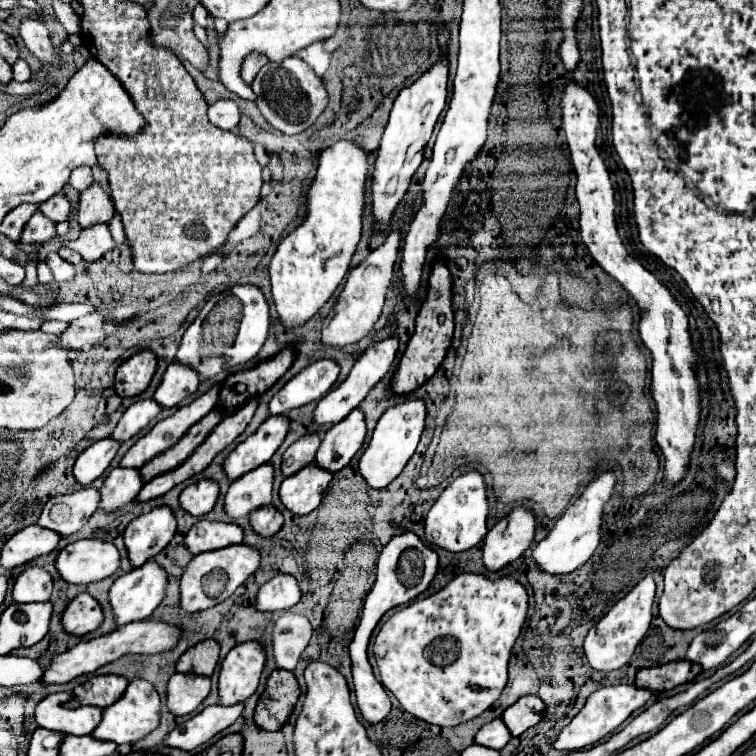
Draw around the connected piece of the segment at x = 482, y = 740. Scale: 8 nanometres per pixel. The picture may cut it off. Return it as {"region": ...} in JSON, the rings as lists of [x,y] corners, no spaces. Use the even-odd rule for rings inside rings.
{"region":[[[493,719],[491,723],[483,725],[479,729],[479,733],[475,735],[477,745],[497,749],[497,751],[501,751],[509,743],[509,739],[511,739],[511,733],[509,733],[507,725],[501,719]]]}

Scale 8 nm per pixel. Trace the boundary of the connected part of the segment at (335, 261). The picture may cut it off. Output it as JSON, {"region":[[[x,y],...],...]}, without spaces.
{"region":[[[339,139],[317,157],[317,175],[307,189],[307,215],[277,247],[271,263],[271,287],[277,313],[287,329],[311,319],[349,271],[351,257],[361,239],[365,181],[369,161],[367,151],[351,139]]]}

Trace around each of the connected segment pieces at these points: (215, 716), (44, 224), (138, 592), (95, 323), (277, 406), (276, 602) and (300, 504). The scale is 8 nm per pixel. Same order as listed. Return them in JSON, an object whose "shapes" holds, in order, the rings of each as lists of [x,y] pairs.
{"shapes":[[[[235,703],[229,707],[225,707],[225,705],[205,707],[201,713],[193,715],[183,725],[177,725],[175,731],[169,733],[165,743],[169,743],[171,747],[177,747],[177,749],[191,751],[191,749],[199,747],[201,743],[209,741],[213,735],[227,729],[231,723],[235,723],[237,717],[241,715],[241,711],[243,711],[243,703]]],[[[35,211],[35,215],[23,227],[19,243],[23,243],[23,245],[27,245],[27,243],[45,243],[45,241],[53,239],[55,235],[57,235],[55,223],[49,221],[41,211]]],[[[153,559],[115,579],[109,599],[117,617],[117,627],[147,619],[167,593],[167,571]]],[[[89,313],[85,317],[79,317],[69,323],[69,327],[59,335],[59,347],[77,351],[83,349],[85,345],[97,345],[101,343],[107,335],[103,329],[103,315],[99,313]]],[[[319,359],[301,369],[289,379],[283,389],[275,393],[269,403],[271,415],[287,413],[293,407],[301,407],[311,401],[319,401],[339,377],[339,363],[335,359]]],[[[279,573],[269,579],[257,593],[259,611],[285,611],[297,605],[301,599],[299,581],[289,573]]],[[[311,463],[303,467],[301,471],[283,479],[279,497],[291,513],[307,515],[321,503],[321,497],[331,477],[333,475],[327,469]]]]}

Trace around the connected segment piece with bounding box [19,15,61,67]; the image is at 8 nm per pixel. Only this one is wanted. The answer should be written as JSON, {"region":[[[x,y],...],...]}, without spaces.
{"region":[[[41,15],[37,17],[23,17],[19,25],[19,35],[25,41],[27,49],[35,53],[43,63],[49,63],[53,67],[61,65],[61,57],[57,55],[55,47],[51,45],[47,23]]]}

